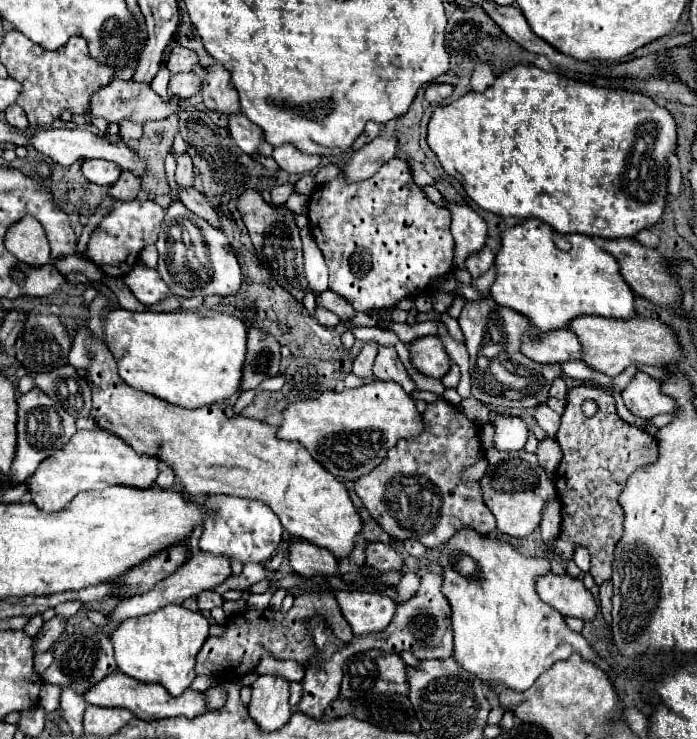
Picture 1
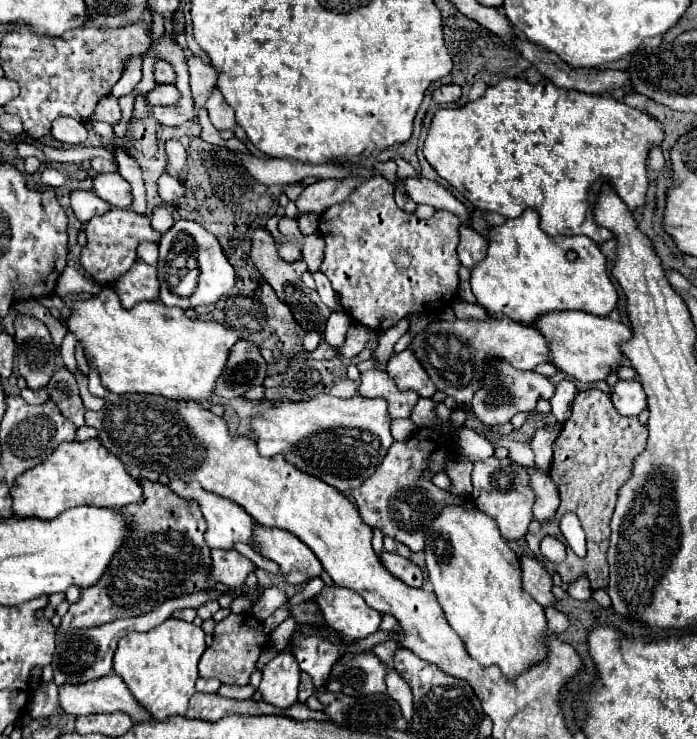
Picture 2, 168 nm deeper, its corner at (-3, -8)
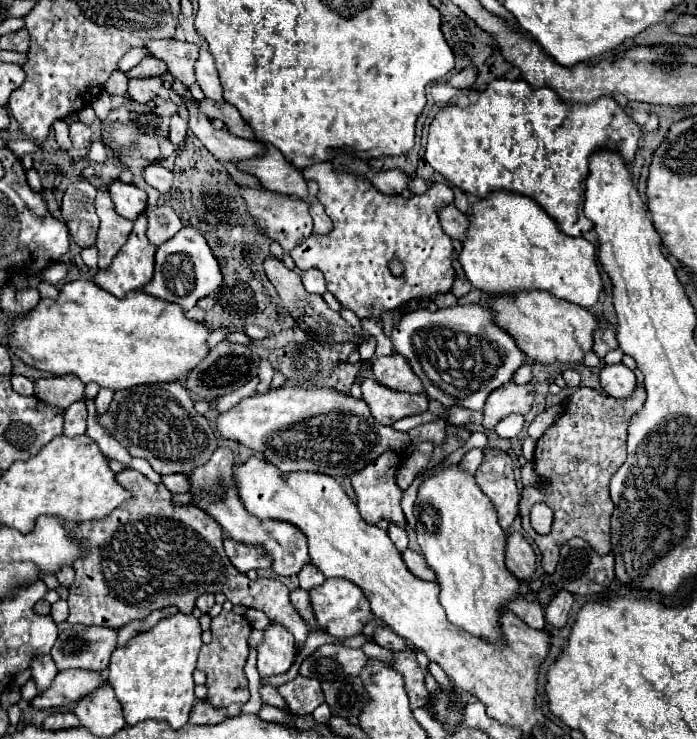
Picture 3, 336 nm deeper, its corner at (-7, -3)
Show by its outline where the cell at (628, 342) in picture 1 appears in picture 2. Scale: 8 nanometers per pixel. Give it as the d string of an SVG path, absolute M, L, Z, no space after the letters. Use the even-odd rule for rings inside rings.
M560 312L554 316L540 316L534 324L548 340L552 348L552 362L568 376L580 382L606 380L612 372L618 372L624 360L620 346L632 338L632 328L624 322L614 322L610 318L596 318L584 312Z

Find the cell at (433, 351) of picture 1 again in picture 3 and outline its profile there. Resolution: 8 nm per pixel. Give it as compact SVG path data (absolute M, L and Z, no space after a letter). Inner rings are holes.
M402 355L376 357L372 361L372 375L380 385L388 389L406 391L406 393L422 393L420 379L416 379L414 371L408 367L408 361Z

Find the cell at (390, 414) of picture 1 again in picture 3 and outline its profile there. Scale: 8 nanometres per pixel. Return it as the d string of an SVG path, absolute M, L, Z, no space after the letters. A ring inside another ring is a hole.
M270 387L264 395L254 393L230 411L220 413L214 427L222 439L246 445L284 473L312 471L334 479L360 471L384 451L400 453L410 445L408 433L376 423L362 399L346 397L326 387Z

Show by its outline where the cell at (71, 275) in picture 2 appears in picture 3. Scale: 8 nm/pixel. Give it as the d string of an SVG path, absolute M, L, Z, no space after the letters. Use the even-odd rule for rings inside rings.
M144 215L136 219L134 229L112 261L110 267L100 269L94 275L94 283L116 297L124 297L128 291L142 289L154 271L154 251L156 247L146 237L148 221Z

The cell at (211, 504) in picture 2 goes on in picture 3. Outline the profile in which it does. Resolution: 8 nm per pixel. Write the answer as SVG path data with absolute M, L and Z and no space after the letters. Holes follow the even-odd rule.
M164 475L162 483L172 491L172 493L186 493L188 491L188 481L182 481L182 475Z

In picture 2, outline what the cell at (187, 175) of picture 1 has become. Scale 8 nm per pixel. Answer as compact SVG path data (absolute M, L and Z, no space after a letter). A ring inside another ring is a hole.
M170 140L166 144L166 156L168 156L168 170L180 172L186 168L188 154L186 154L186 148L178 140Z

